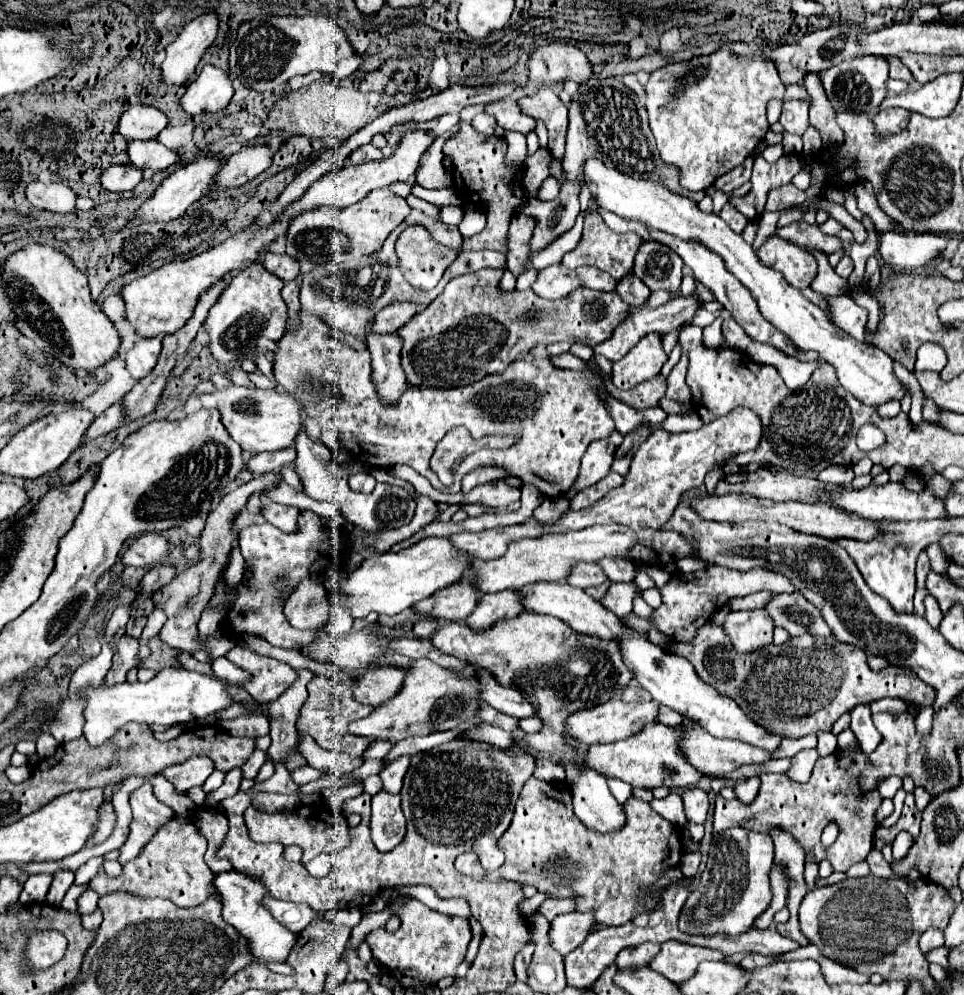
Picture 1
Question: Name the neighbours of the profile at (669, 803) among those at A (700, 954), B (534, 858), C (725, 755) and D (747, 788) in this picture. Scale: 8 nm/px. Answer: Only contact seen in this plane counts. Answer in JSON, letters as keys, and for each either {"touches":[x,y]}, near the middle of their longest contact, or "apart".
{"A":"apart","B":{"touches":[663,817]},"C":"apart","D":"apart"}

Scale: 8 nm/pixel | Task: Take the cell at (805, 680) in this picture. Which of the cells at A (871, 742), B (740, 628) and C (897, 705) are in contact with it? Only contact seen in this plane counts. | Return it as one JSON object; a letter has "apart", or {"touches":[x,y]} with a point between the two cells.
{"A":{"touches":[858,705]},"B":{"touches":[734,646]},"C":{"touches":[892,697]}}

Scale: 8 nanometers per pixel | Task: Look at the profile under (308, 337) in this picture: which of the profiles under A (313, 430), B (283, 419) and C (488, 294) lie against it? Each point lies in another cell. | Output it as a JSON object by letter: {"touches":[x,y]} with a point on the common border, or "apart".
{"A":{"touches":[313,417]},"B":{"touches":[295,396]},"C":{"touches":[469,383]}}

